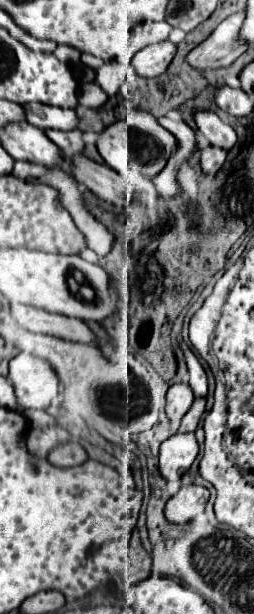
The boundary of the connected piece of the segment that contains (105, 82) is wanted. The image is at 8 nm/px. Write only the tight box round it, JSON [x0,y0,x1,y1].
[95,62,125,96]

